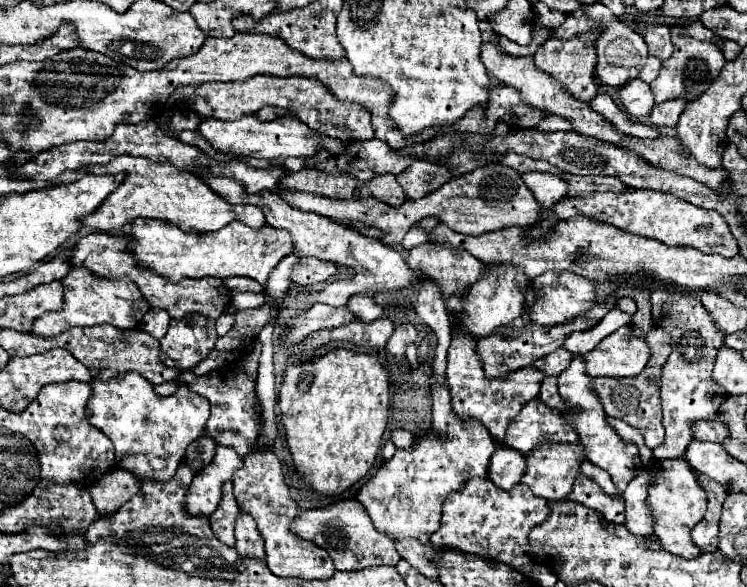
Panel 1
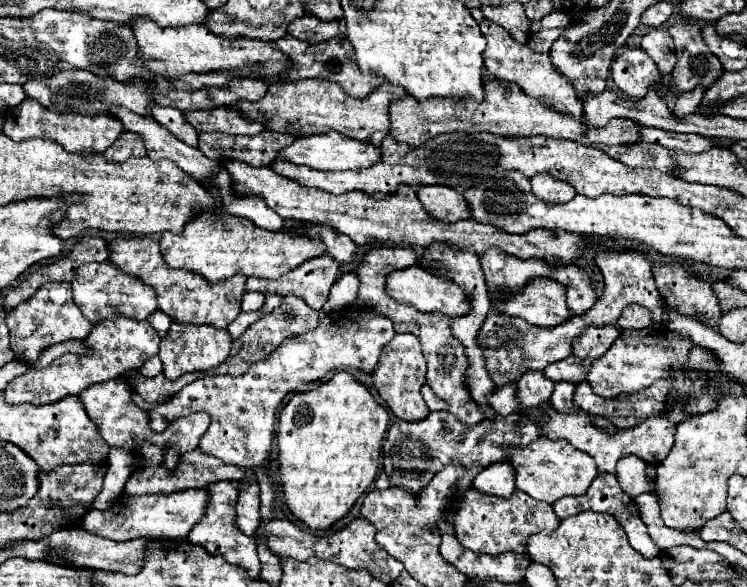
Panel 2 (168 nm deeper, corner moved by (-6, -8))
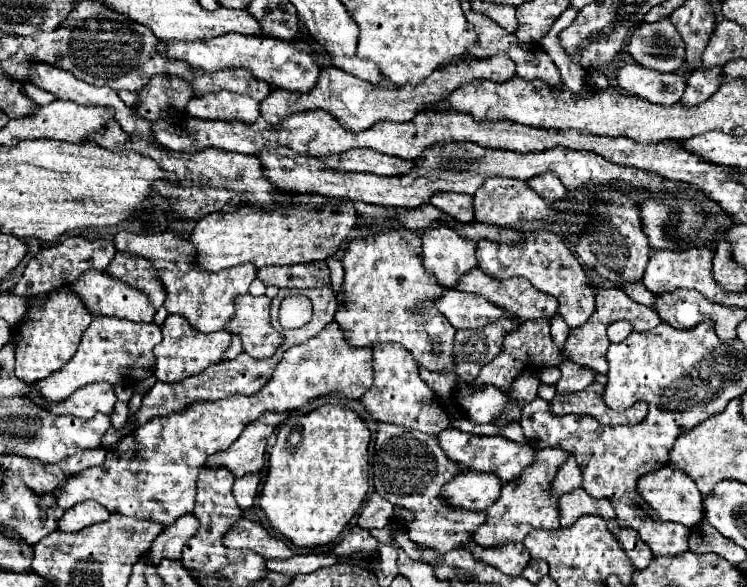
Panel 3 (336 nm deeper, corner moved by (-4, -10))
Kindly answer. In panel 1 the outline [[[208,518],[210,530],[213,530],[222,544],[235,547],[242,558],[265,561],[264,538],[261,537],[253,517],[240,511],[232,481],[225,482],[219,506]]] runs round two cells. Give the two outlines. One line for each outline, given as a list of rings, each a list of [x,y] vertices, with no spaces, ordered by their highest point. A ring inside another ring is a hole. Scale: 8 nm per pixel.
[[[232,481],[225,482],[219,506],[213,511],[213,514],[208,516],[210,530],[213,530],[213,534],[222,544],[235,546],[234,527],[239,513],[240,506],[235,499],[233,483]]]
[[[240,511],[234,527],[235,549],[242,558],[258,558],[265,561],[266,551],[264,538],[257,529],[252,516]]]

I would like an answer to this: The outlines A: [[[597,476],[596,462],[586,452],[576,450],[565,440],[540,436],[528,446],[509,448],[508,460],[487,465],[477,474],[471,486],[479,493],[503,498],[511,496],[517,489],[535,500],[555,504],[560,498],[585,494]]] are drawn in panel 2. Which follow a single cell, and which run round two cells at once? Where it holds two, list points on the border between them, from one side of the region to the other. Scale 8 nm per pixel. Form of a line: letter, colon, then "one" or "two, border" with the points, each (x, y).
A: two, border (506, 460), (514, 471), (514, 485), (516, 488)

